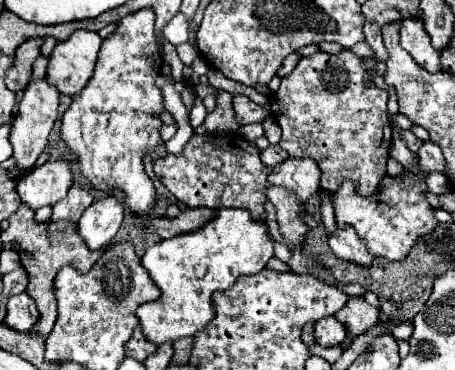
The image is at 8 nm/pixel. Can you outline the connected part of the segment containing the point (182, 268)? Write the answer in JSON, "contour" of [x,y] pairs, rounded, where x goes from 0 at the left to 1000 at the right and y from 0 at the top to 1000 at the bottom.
{"contour":[[[473,565],[473,581],[446,614],[327,668],[310,711],[354,781],[354,803],[301,835],[319,911],[354,932],[429,905],[468,862],[464,797],[503,781],[530,743],[569,738],[596,695],[600,646],[582,592],[556,592],[538,565]]]}

